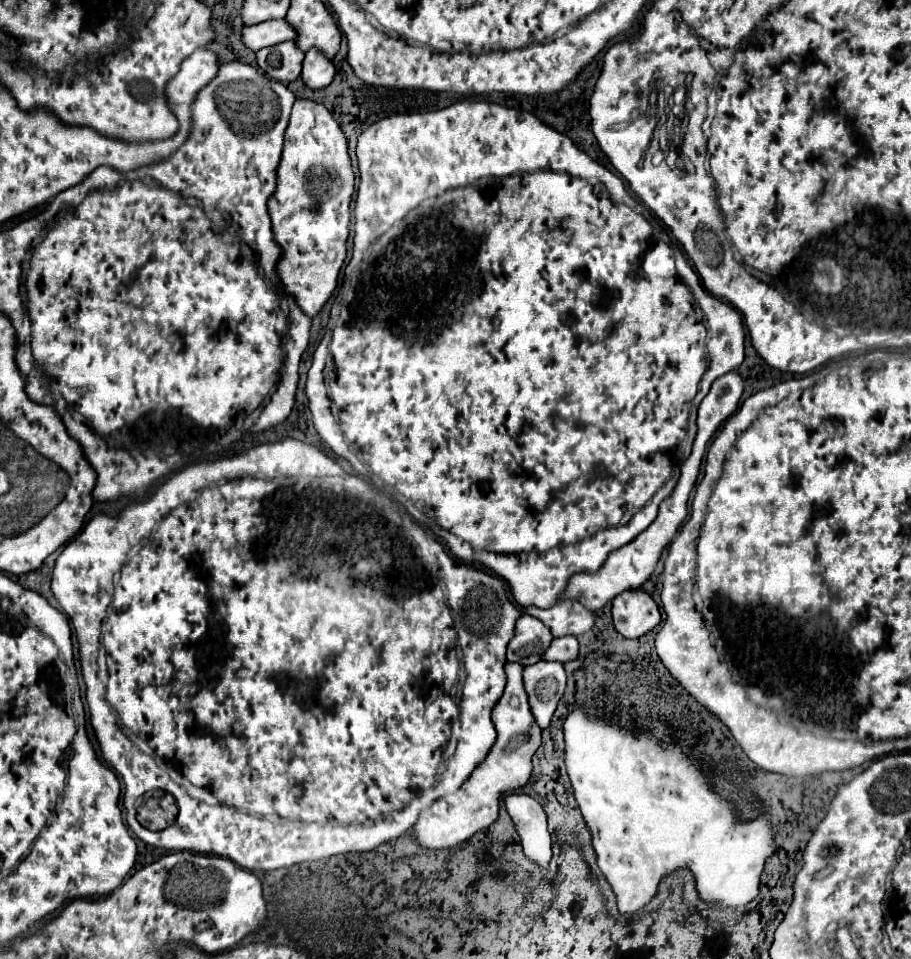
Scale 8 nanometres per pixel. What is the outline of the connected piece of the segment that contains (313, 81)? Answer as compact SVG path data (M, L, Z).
M316 48L306 52L304 66L302 66L302 78L308 88L318 90L318 88L328 86L334 80L334 74L336 74L336 68L326 54L320 54L320 50Z

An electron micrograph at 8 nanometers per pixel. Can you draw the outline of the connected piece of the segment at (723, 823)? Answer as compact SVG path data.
M574 710L564 722L566 766L578 808L592 832L598 868L610 882L622 914L640 910L658 888L658 882L676 868L690 868L702 900L720 906L748 904L758 894L760 874L768 856L776 850L774 832L766 816L740 822L734 810L710 790L710 780L700 772L700 762L686 760L682 746L632 736L618 726Z

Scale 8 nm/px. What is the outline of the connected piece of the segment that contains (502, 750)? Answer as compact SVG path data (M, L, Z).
M508 662L506 666L508 684L504 688L500 702L492 710L492 722L496 726L498 738L488 758L476 768L476 772L472 772L468 782L464 782L464 786L460 786L456 794L436 800L430 808L426 808L420 814L420 820L416 822L414 832L422 846L450 848L468 840L478 830L488 828L498 818L500 796L514 788L522 788L528 782L532 774L532 756L542 744L542 730L532 716L528 694L522 682L522 672L524 672L524 666L516 662Z

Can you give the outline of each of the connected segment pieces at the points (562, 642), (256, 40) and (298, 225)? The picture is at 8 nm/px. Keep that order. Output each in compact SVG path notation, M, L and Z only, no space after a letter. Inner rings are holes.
M562 636L554 638L552 646L546 650L544 660L556 660L556 662L570 662L578 658L578 640L574 636Z
M268 20L254 26L244 26L242 38L250 50L258 52L260 48L274 46L284 40L296 40L296 30L286 20Z
M296 100L286 128L284 152L276 170L276 190L268 200L268 214L272 218L272 232L276 244L282 248L276 264L282 290L296 300L300 310L314 318L336 290L338 274L346 258L346 238L350 224L350 198L354 192L356 174L352 170L352 158L348 154L348 140L340 130L334 116L318 102Z

